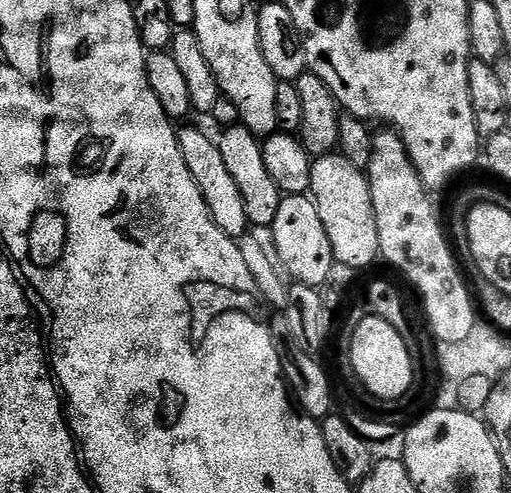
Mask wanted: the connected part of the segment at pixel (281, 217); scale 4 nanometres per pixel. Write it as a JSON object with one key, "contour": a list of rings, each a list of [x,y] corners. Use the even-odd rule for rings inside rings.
{"contour":[[[283,195],[280,210],[276,210],[276,222],[272,226],[272,231],[276,250],[280,250],[280,262],[284,262],[291,277],[299,284],[321,289],[328,274],[332,274],[332,266],[336,261],[332,242],[328,242],[324,222],[320,222],[320,214],[316,210],[313,199],[309,195]]]}

